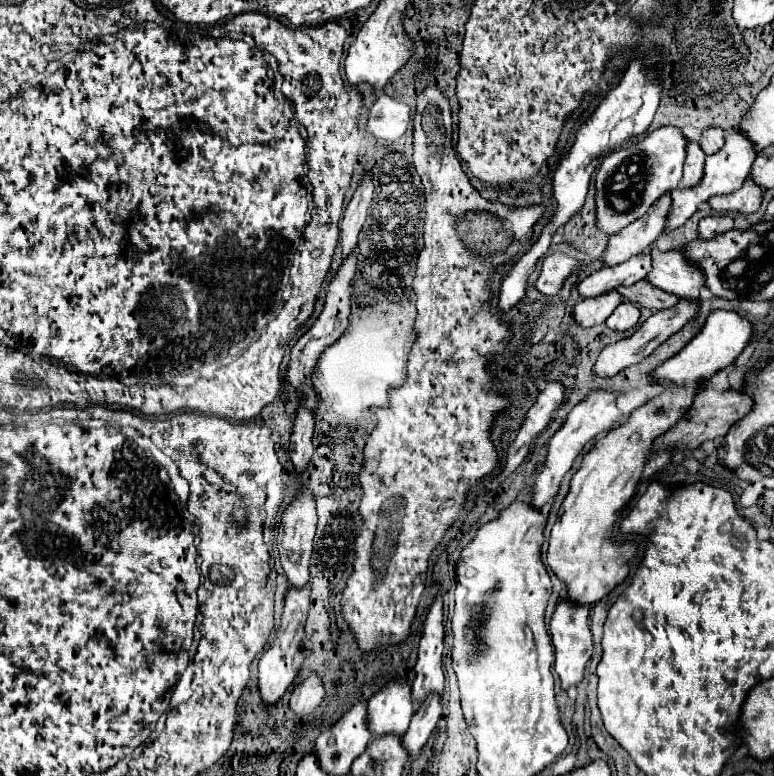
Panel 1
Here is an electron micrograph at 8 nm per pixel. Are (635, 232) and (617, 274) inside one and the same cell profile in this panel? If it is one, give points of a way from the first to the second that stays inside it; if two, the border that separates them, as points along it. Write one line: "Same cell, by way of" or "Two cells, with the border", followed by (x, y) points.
Two cells, with the border (605, 266), (619, 265), (620, 263), (627, 261), (630, 257), (633, 257), (635, 254), (650, 251)

